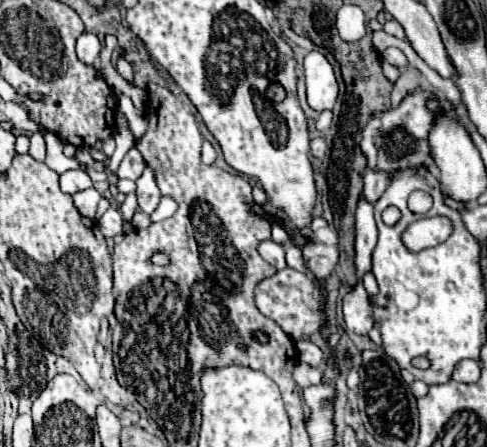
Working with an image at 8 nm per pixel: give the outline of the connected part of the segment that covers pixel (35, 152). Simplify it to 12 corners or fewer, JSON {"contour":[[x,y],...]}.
{"contour":[[31,134],[29,154],[37,160],[45,158],[45,140]]}

